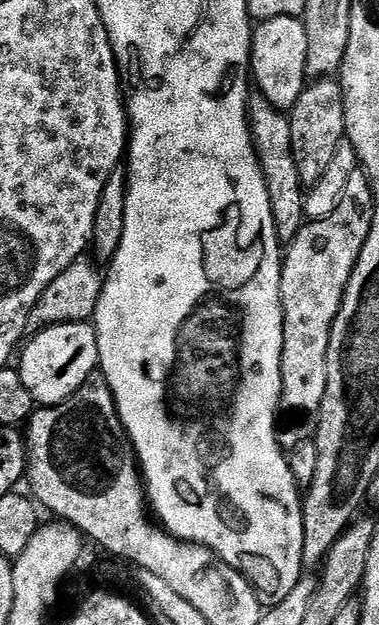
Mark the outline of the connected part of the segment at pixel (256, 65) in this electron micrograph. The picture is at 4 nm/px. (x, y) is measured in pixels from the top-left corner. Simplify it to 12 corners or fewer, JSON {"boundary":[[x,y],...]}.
{"boundary":[[300,17],[252,31],[260,97],[288,112],[307,85]]}

